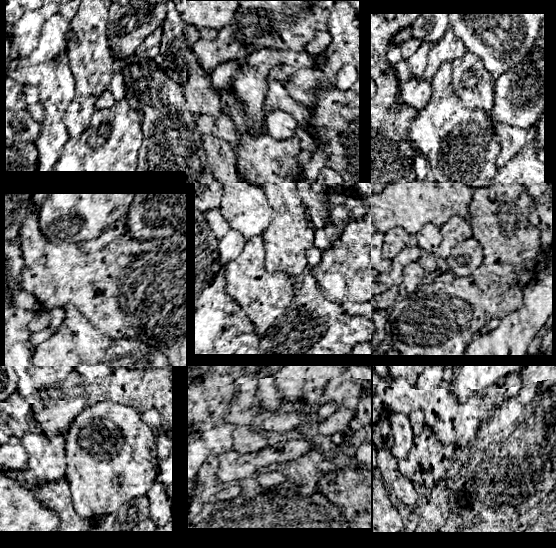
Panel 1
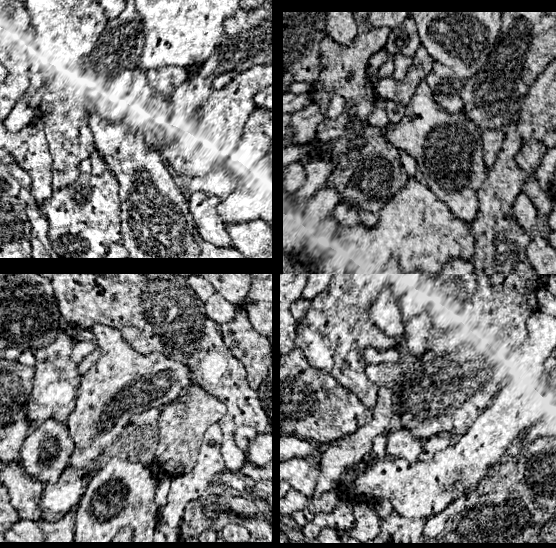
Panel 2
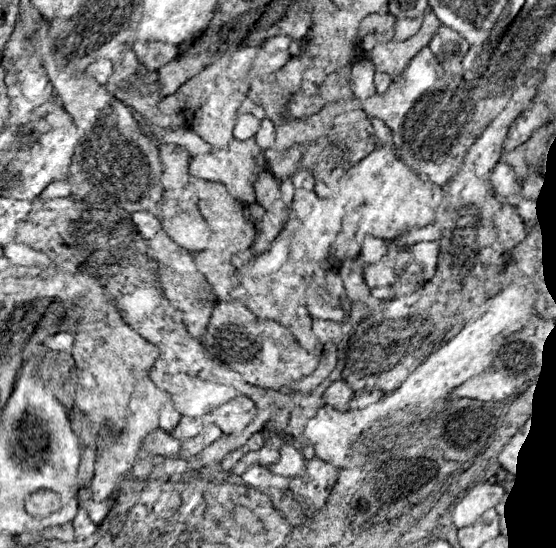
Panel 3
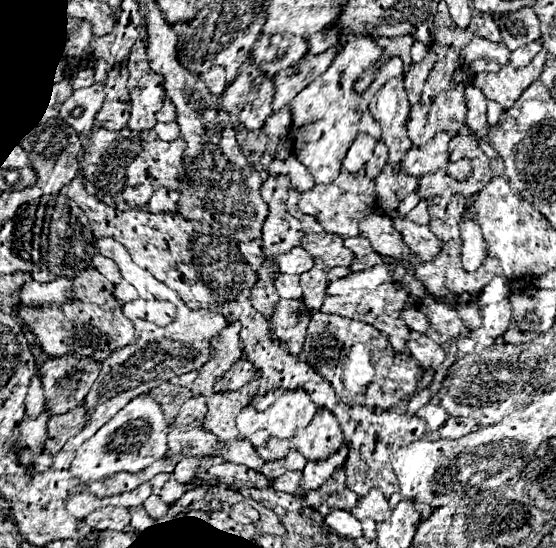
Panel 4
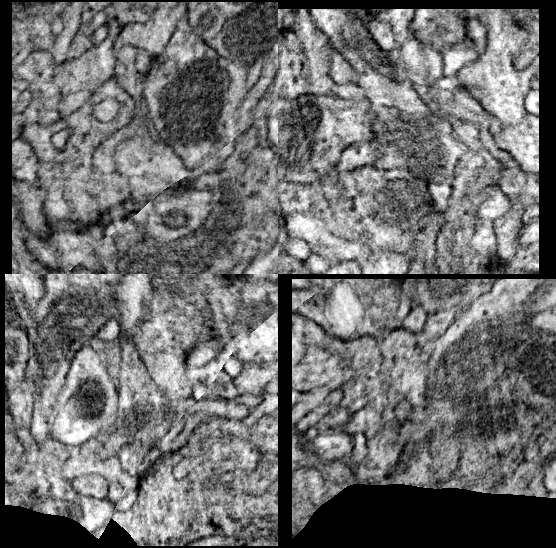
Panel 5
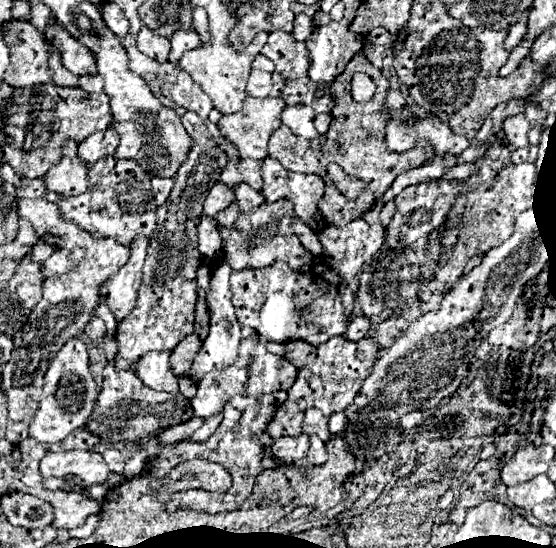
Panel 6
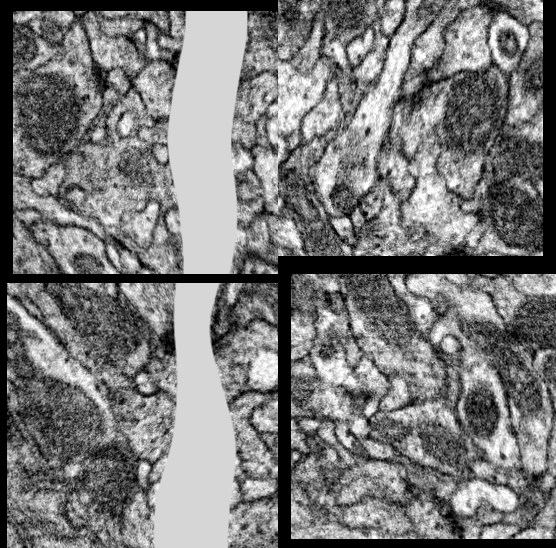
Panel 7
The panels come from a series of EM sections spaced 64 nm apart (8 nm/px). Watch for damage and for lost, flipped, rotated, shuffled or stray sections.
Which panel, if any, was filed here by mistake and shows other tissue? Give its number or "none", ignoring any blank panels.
none

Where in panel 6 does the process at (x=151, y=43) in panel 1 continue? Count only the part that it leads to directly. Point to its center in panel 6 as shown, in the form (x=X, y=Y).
(x=115, y=21)

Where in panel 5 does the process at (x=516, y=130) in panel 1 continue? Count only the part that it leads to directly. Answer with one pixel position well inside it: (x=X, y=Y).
(x=254, y=72)

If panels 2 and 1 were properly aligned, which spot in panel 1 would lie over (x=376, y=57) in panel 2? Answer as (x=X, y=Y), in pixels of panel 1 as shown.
(x=398, y=41)

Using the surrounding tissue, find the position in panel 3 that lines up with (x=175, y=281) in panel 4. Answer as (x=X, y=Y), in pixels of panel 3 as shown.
(x=52, y=247)

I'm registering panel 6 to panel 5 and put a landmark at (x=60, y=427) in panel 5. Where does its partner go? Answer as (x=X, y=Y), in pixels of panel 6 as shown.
(x=35, y=427)

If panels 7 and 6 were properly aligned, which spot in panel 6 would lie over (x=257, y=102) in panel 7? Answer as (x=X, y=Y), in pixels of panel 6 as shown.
(x=286, y=60)

